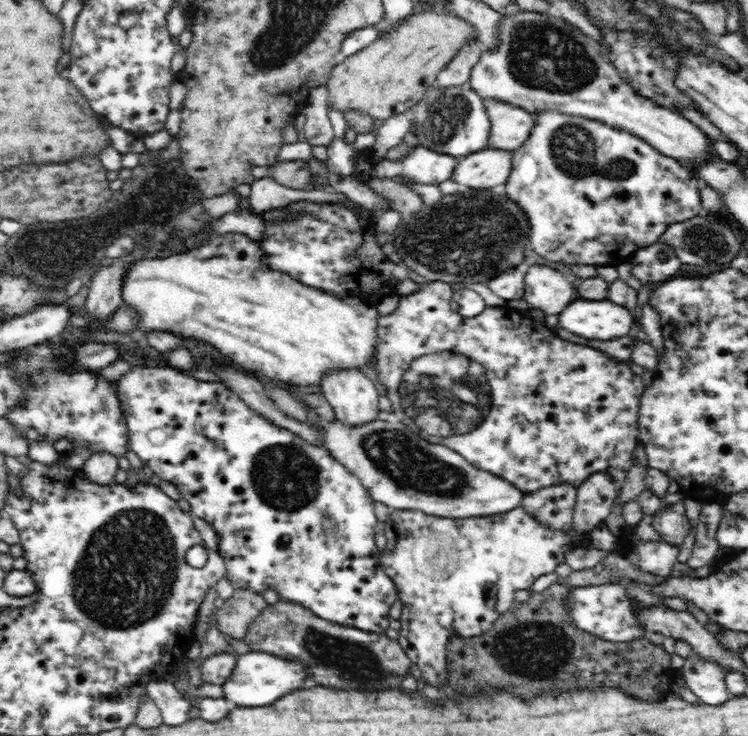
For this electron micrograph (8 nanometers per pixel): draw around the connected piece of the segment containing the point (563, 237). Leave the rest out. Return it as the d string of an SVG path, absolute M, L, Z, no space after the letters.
M554 110L533 114L533 121L535 125L532 127L528 138L522 143L522 146L512 152L512 172L510 172L510 178L505 182L505 195L526 213L529 222L528 242L534 252L541 257L565 265L590 264L597 268L606 264L606 266L615 267L622 262L628 262L633 254L640 249L656 243L659 236L670 224L688 220L702 213L698 179L692 177L689 170L676 159L660 153L644 139L630 134L630 131L610 127L610 125L598 120L572 116Z

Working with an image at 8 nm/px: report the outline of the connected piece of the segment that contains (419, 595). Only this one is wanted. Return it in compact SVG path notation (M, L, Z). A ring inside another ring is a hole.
M596 472L591 474L586 478L586 480L584 480L584 482L582 482L582 484L580 484L580 486L577 487L576 504L574 504L575 510L573 515L574 527L570 533L552 531L552 529L548 529L548 527L540 525L540 523L534 519L534 516L528 515L528 513L526 513L526 511L524 511L520 506L514 508L514 510L510 510L510 512L502 514L464 519L446 519L436 516L428 516L418 510L391 510L390 521L392 527L394 527L394 531L396 531L396 548L392 551L389 551L388 549L384 549L382 551L379 557L379 566L393 581L397 590L397 596L400 602L402 602L397 641L401 645L401 648L406 652L406 655L411 658L411 661L415 666L417 676L421 676L421 680L423 680L425 684L430 684L430 686L434 686L434 688L438 688L438 690L447 691L448 684L446 682L446 674L448 674L448 669L446 667L446 650L444 650L444 648L446 649L446 644L448 644L450 635L456 633L456 635L460 635L462 637L475 637L490 630L491 626L498 622L501 614L506 612L511 604L515 602L514 593L517 590L529 590L536 579L542 575L546 575L547 573L555 572L556 566L564 563L564 554L566 554L566 552L570 552L570 550L574 550L574 548L588 548L588 546L591 546L591 538L587 536L588 533L599 527L601 523L604 523L606 518L609 518L616 498L617 485L606 473Z

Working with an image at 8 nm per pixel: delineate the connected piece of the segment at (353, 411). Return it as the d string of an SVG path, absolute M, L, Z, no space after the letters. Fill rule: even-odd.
M328 370L320 380L321 394L335 412L335 419L346 426L362 426L378 420L380 394L362 370Z

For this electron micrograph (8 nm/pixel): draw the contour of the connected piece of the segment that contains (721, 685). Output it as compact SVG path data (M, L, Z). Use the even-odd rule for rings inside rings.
M694 654L685 659L681 677L688 688L696 694L699 702L710 706L720 706L732 697L724 681L728 672L713 660L704 660Z

